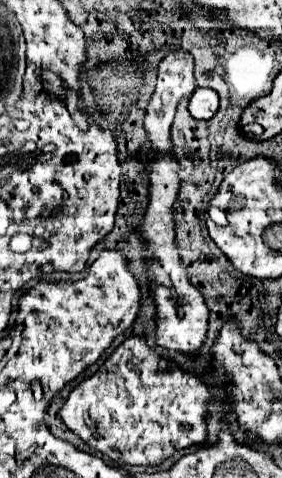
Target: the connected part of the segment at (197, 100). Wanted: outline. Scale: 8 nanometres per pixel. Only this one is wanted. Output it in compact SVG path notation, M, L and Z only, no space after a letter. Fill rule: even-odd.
M197 88L189 100L189 112L197 120L209 120L219 108L219 96L211 88Z

